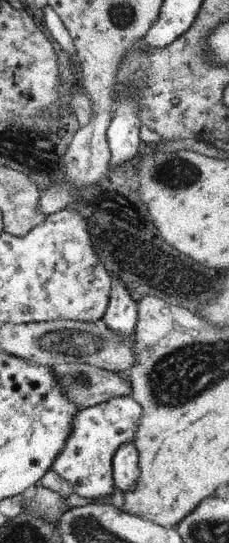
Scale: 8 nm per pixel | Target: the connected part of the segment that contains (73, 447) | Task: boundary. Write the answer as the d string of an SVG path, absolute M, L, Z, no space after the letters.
M132 396L111 398L103 404L80 409L73 418L73 430L50 470L65 478L73 488L73 492L81 498L99 501L99 498L111 496L115 490L113 456L119 450L119 446L134 442L142 414L141 406Z

